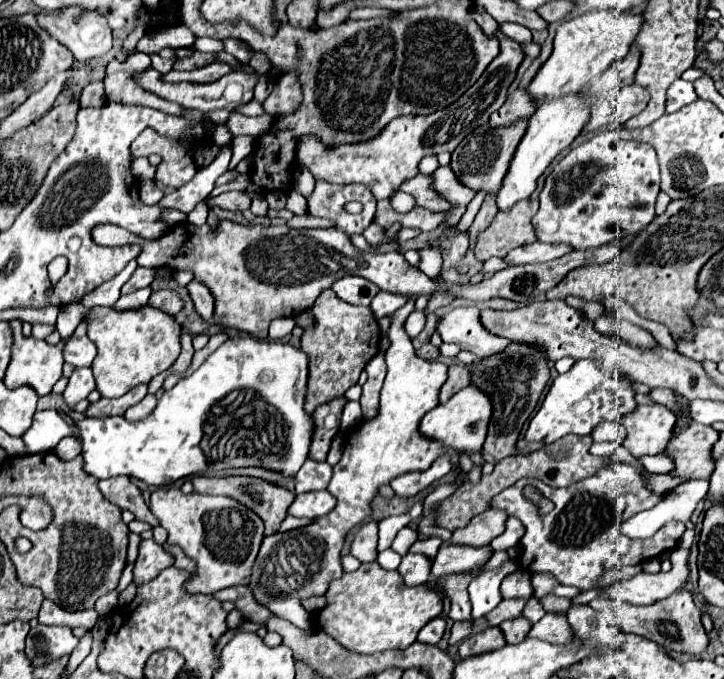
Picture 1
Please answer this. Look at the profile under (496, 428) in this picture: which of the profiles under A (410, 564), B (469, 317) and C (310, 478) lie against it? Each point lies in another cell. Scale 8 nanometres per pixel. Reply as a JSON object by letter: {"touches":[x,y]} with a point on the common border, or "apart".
{"A":"apart","B":{"touches":[496,353]},"C":"apart"}

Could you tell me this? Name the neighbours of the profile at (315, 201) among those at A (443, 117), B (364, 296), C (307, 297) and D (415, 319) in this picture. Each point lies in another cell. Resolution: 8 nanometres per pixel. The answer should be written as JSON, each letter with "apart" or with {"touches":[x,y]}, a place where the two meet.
{"A":{"touches":[351,183]},"B":"apart","C":{"touches":[343,229]},"D":"apart"}

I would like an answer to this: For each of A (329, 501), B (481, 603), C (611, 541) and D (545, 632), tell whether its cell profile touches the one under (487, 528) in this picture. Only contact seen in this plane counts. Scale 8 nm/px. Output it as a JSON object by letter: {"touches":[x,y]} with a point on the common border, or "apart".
{"A":"apart","B":"apart","C":{"touches":[501,509]},"D":"apart"}

